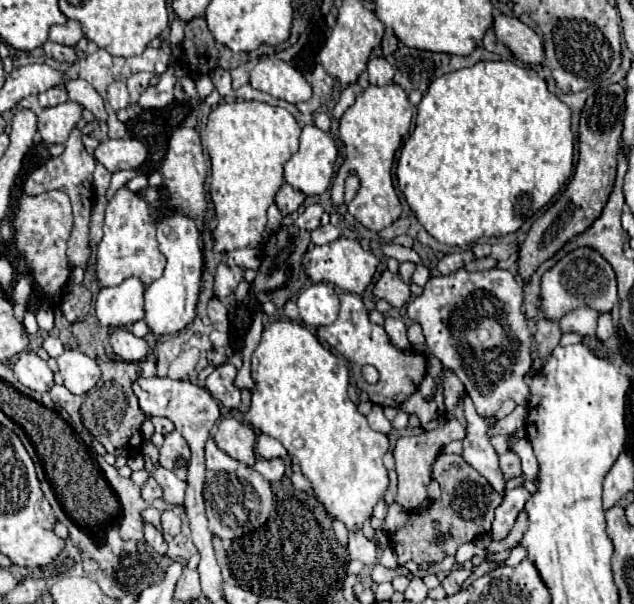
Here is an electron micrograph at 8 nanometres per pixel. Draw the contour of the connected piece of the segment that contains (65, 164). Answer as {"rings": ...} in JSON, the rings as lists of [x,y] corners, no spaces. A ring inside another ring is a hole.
{"rings":[[[74,128],[70,132],[68,142],[66,142],[66,150],[58,158],[52,158],[44,166],[36,168],[24,182],[24,190],[32,196],[52,192],[52,190],[60,190],[60,192],[68,194],[68,198],[72,202],[72,212],[74,212],[74,228],[72,228],[72,236],[68,242],[68,260],[72,266],[82,266],[82,268],[88,266],[90,254],[92,254],[92,248],[90,248],[90,212],[92,212],[92,198],[94,198],[94,194],[92,194],[94,166],[96,166],[96,160],[82,146],[80,128]]]}

